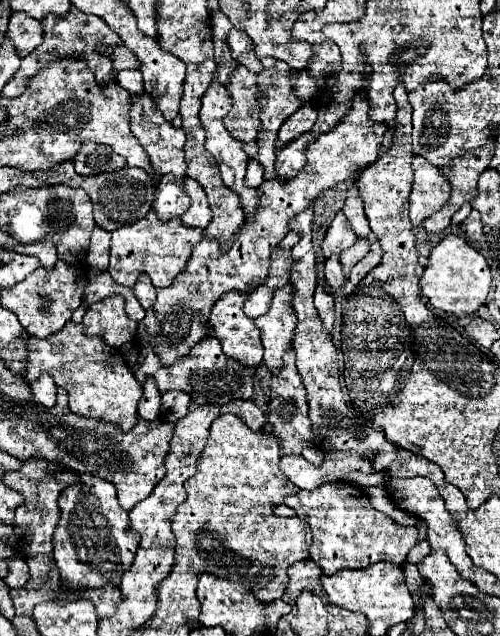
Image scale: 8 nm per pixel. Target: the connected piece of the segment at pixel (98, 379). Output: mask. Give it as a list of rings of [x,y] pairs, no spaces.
[[[67,322],[59,332],[53,332],[43,340],[31,336],[27,342],[27,356],[27,382],[31,384],[41,374],[49,374],[57,386],[63,386],[69,392],[71,412],[83,418],[113,422],[121,430],[131,430],[137,424],[137,404],[143,396],[141,384],[127,368],[121,350],[107,346],[101,338],[85,336],[81,324]]]

